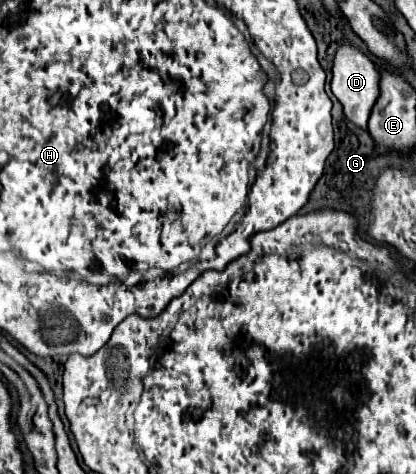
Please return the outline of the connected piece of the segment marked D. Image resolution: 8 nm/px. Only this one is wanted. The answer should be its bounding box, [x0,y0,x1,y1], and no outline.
[330,38,378,128]

